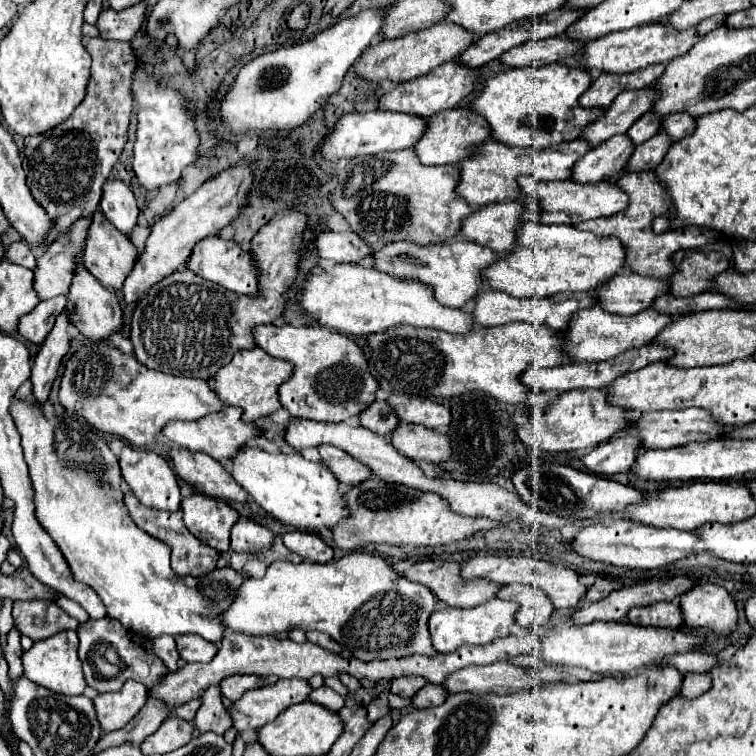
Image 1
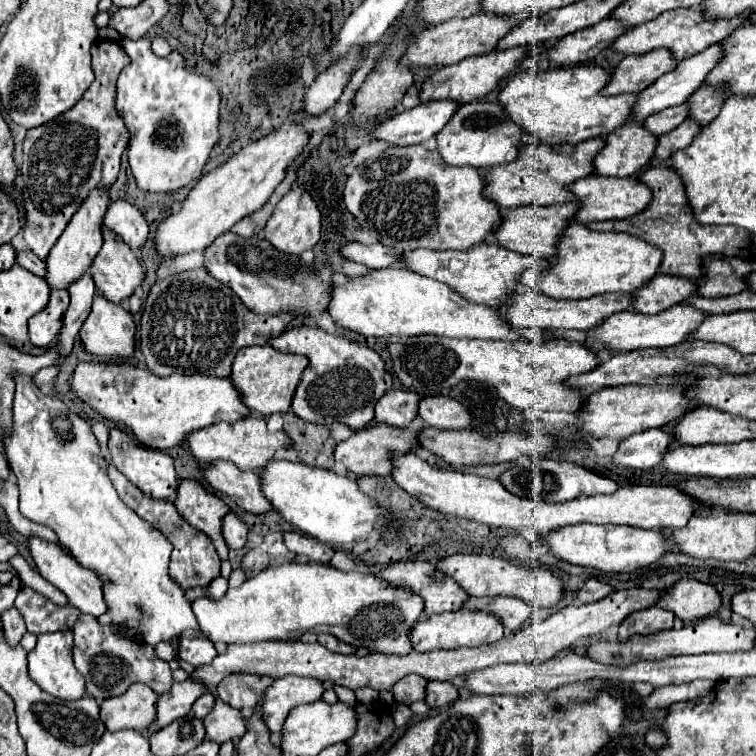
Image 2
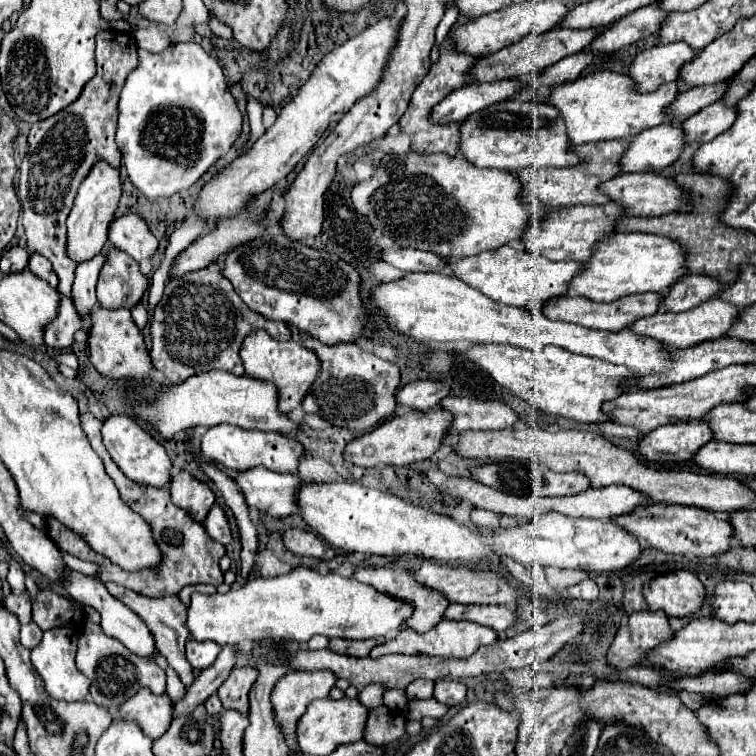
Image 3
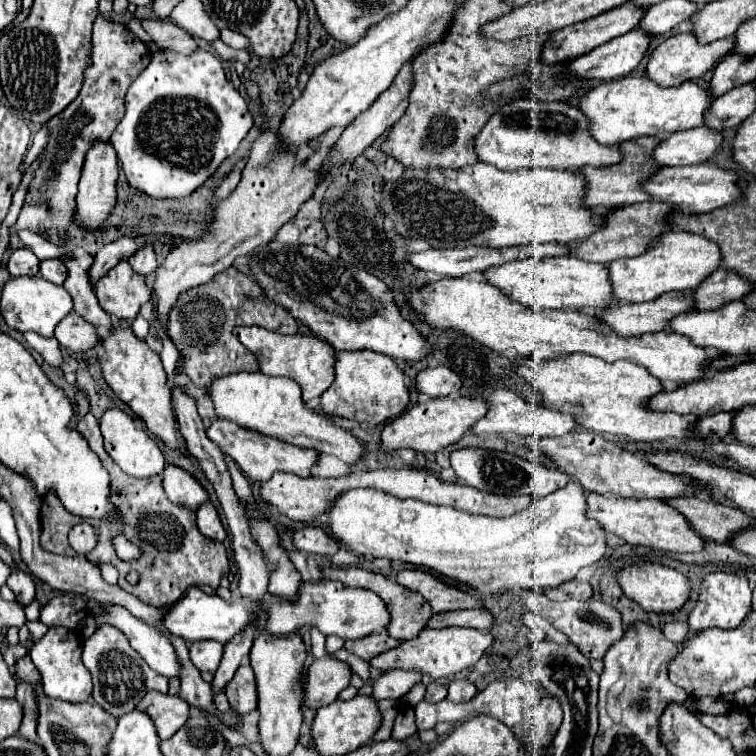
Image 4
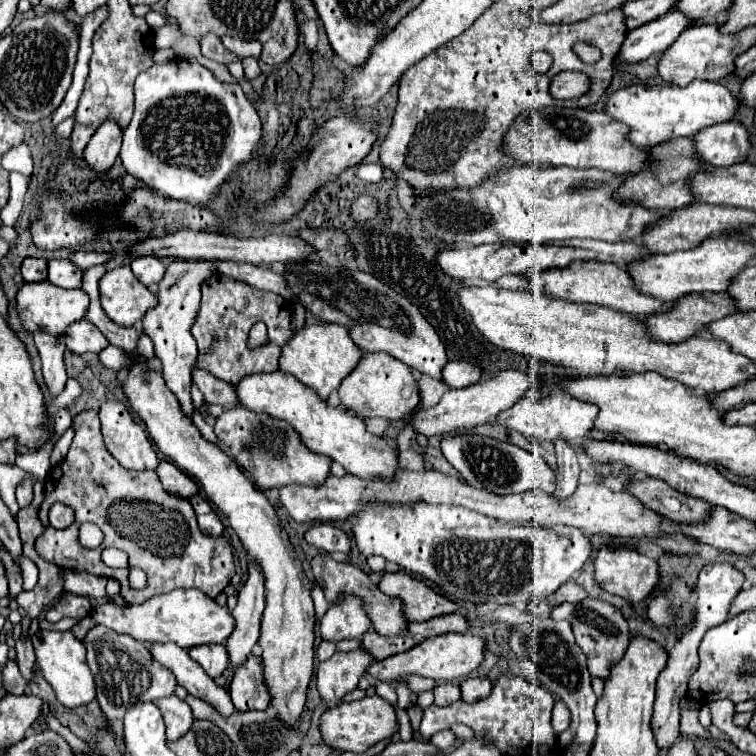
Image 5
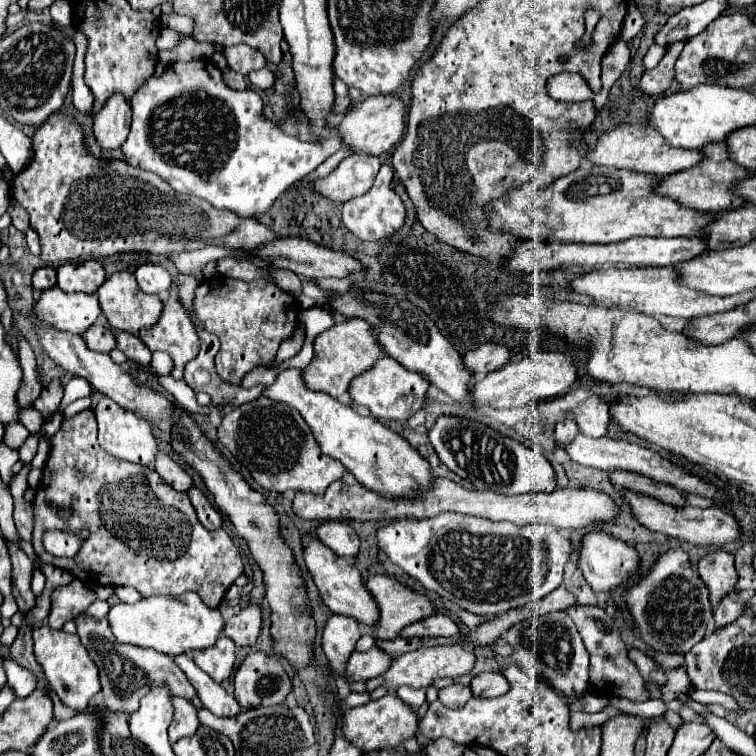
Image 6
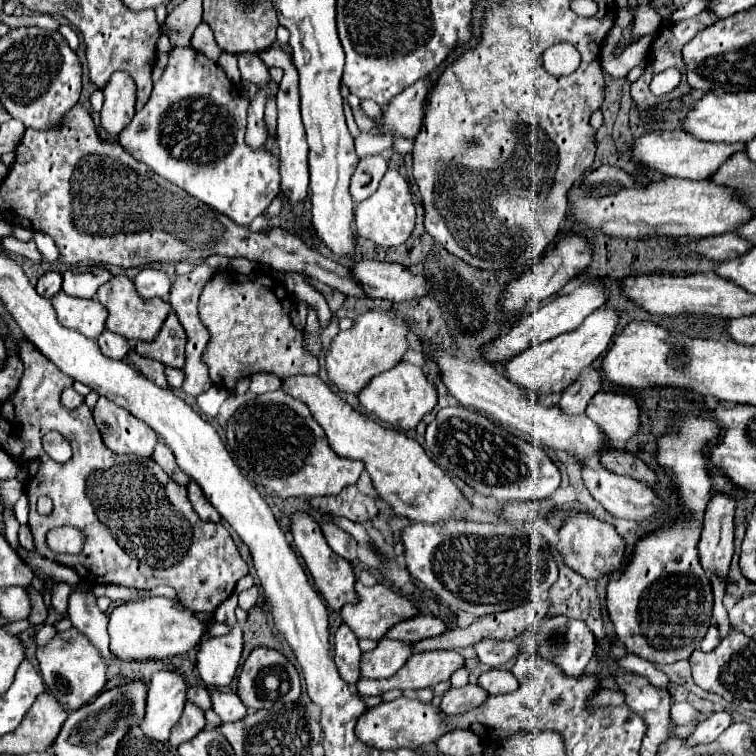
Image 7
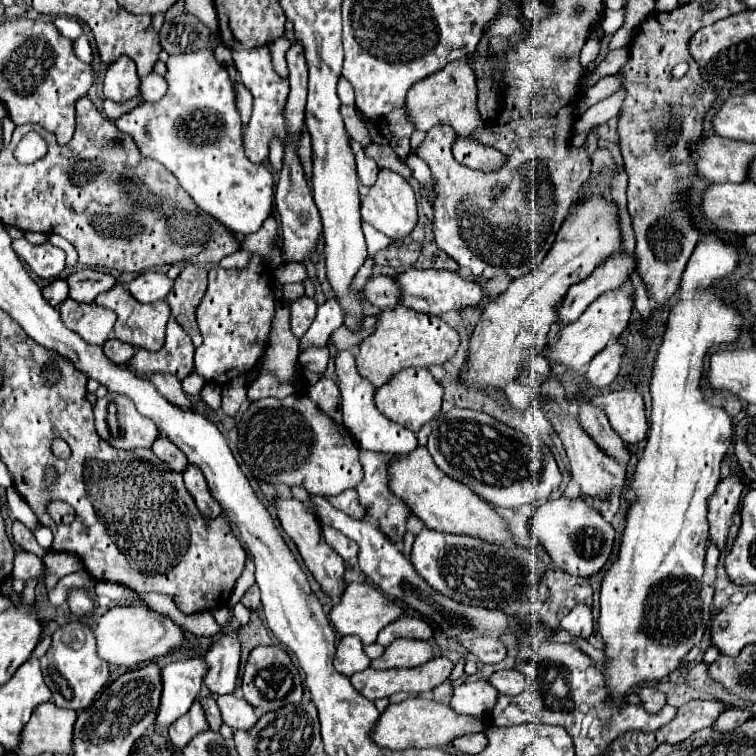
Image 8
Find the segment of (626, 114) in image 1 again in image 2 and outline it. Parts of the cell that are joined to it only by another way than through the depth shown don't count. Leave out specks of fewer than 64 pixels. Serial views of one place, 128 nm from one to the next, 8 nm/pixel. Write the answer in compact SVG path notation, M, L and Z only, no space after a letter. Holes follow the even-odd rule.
M716 42L716 44L708 46L704 52L698 52L696 56L688 56L682 62L678 62L678 66L672 72L664 74L650 88L646 88L644 92L640 92L640 100L634 106L634 120L636 122L644 122L652 112L658 112L658 110L668 108L668 106L680 106L680 104L684 104L704 84L704 76L708 72L712 72L712 68L720 62L722 54L724 54L724 48L722 48L720 42Z

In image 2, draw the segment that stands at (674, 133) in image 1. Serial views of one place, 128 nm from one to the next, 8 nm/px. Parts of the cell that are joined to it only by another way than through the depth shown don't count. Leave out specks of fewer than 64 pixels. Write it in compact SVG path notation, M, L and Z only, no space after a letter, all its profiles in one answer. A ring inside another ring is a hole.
M700 88L700 90L688 100L688 104L690 104L690 108L692 108L690 118L698 120L702 126L710 124L710 122L718 116L718 112L720 112L722 104L726 102L726 98L728 98L728 96L722 98L720 94L716 94L716 88Z

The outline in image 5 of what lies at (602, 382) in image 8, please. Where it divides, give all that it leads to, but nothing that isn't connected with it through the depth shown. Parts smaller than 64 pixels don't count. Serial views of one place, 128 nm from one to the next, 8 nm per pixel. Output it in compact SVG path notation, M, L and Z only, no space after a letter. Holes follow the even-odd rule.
M562 436L554 440L554 446L556 446L556 458L558 458L558 474L556 474L558 486L556 486L554 496L566 498L574 494L576 484L578 484L578 472L580 472L578 458L576 458L574 446Z

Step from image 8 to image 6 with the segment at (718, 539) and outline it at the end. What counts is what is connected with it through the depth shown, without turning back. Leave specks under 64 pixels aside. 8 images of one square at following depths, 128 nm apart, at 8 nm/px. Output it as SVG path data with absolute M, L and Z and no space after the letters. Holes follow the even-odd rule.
M714 550L700 558L698 572L710 590L710 602L720 602L728 590L736 586L738 574L734 568L734 556L726 550Z

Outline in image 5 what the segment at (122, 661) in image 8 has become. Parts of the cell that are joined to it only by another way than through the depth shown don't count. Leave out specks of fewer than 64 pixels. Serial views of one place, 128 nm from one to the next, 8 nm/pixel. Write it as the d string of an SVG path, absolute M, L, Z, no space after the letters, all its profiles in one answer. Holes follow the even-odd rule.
M174 590L168 594L152 596L144 604L118 606L112 602L100 604L92 610L92 618L98 624L104 624L120 634L128 634L140 642L174 642L180 648L190 650L200 644L222 644L234 630L234 618L228 608L218 606L200 590Z

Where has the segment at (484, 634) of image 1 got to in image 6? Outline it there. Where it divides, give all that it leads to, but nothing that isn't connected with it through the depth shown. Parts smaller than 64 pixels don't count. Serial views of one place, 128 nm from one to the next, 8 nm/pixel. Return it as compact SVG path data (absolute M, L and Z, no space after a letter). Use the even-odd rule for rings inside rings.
M460 644L436 646L436 648L418 648L418 650L414 650L414 652L406 652L406 654L398 656L398 658L394 658L392 668L390 668L388 672L384 672L382 676L366 682L366 692L372 692L372 690L378 688L378 686L392 688L392 690L396 690L396 688L400 688L400 686L428 688L436 678L446 678L446 676L458 678L458 676L470 672L470 670L474 668L474 662L476 662L474 652L466 650L466 648L460 646Z

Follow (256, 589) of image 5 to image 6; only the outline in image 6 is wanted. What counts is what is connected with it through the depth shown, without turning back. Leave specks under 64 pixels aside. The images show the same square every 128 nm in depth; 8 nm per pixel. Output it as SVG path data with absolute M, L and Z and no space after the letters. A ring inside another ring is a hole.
M250 602L240 614L226 620L222 634L230 636L238 648L244 648L244 646L252 646L256 642L260 628L262 628L260 608L254 602Z

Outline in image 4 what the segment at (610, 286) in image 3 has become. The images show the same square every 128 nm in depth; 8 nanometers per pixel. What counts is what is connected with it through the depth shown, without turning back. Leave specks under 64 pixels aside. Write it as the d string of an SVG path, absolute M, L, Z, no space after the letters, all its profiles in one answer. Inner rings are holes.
M666 232L648 248L646 254L636 258L622 258L610 264L610 280L614 286L616 302L648 302L660 294L672 290L694 290L702 280L706 280L722 262L720 248L698 234L692 232Z

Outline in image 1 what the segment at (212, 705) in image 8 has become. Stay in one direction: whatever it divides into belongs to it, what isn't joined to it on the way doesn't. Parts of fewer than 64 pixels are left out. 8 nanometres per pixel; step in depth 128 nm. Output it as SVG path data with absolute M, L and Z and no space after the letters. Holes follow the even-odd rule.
M100 618L100 620L88 620L84 624L80 624L78 632L78 640L80 640L80 648L78 648L78 658L82 660L82 668L84 668L84 676L90 688L98 690L98 692L114 692L120 690L122 684L126 680L136 680L148 688L160 684L160 680L164 678L164 674L168 674L168 668L164 666L164 662L152 652L152 642L142 638L142 646L138 644L140 638L134 632L128 632L118 620L110 620L110 618Z

